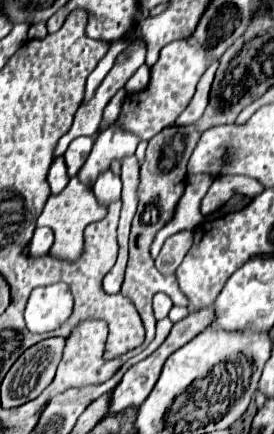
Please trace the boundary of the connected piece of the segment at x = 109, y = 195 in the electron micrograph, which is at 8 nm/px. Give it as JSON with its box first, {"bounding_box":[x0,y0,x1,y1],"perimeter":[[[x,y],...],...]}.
{"bounding_box":[92,172,122,206],"perimeter":[[[104,172],[104,176],[98,176],[96,184],[92,186],[96,200],[100,202],[100,206],[108,206],[110,202],[120,200],[120,192],[122,192],[122,182],[118,176],[114,176],[112,172]]]}

